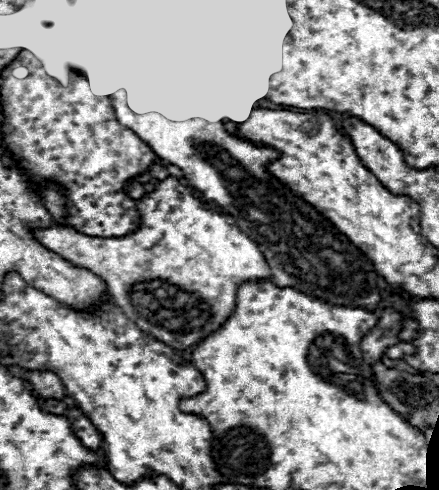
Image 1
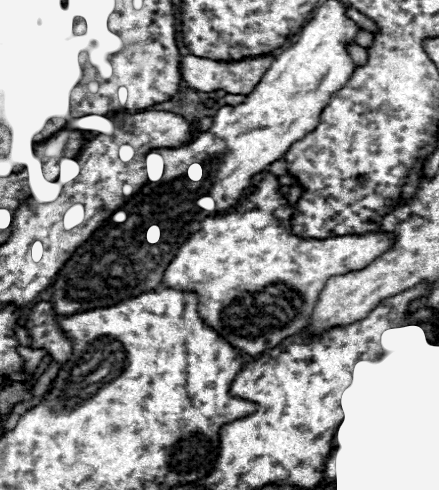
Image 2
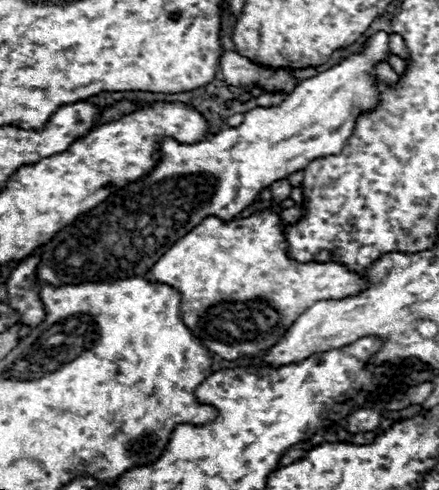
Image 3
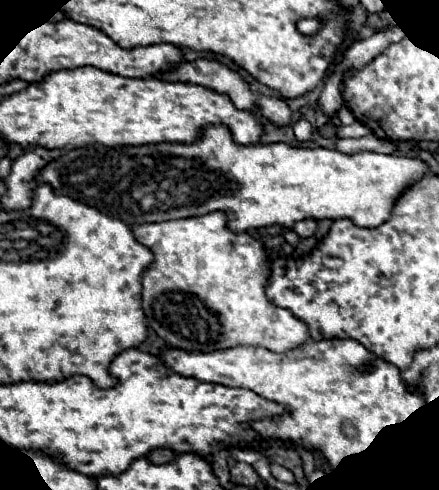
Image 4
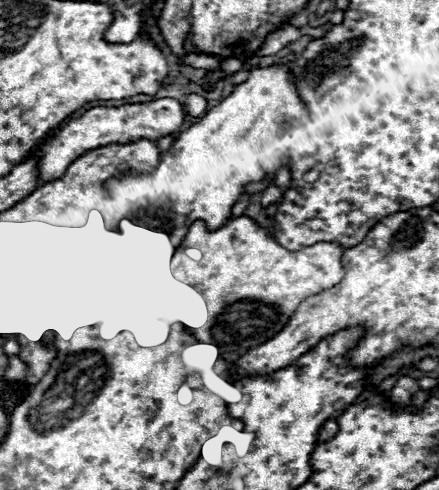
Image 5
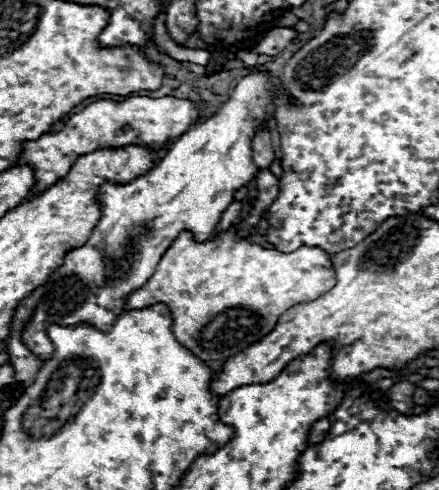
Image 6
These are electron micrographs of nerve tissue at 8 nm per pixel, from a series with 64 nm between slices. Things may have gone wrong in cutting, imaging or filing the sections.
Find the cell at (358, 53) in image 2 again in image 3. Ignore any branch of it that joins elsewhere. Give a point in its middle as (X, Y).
(383, 71)

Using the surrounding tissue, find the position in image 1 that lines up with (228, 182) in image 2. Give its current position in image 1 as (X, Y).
(210, 182)

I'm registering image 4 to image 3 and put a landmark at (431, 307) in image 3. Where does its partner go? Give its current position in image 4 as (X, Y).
(364, 412)

